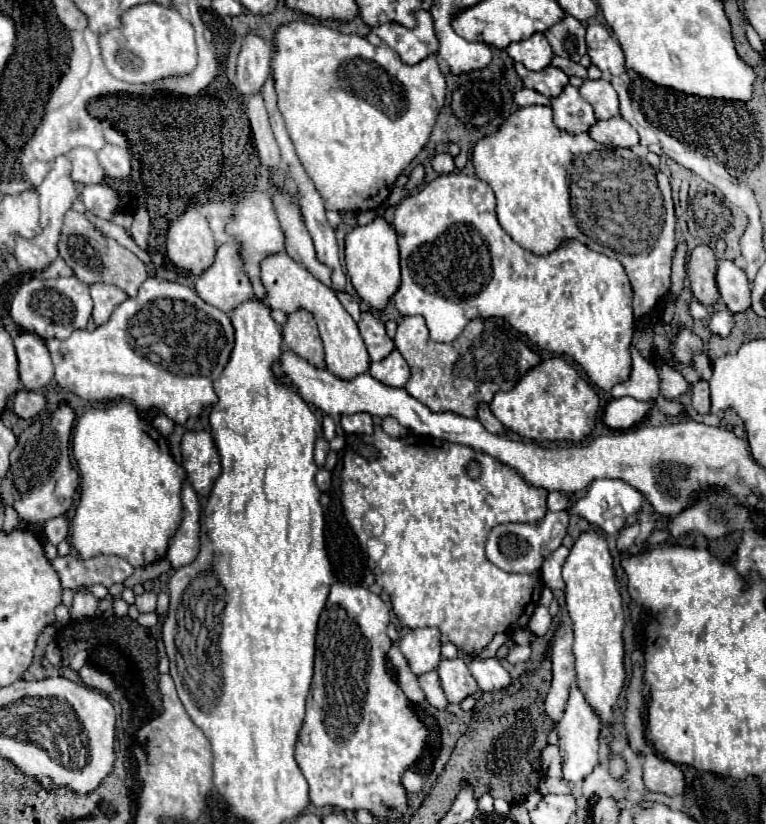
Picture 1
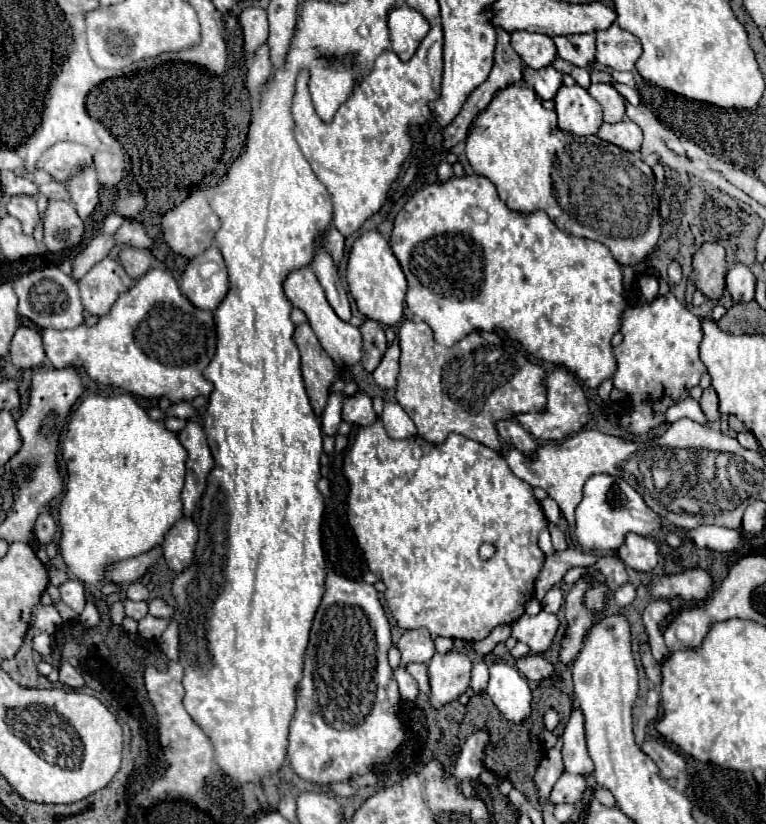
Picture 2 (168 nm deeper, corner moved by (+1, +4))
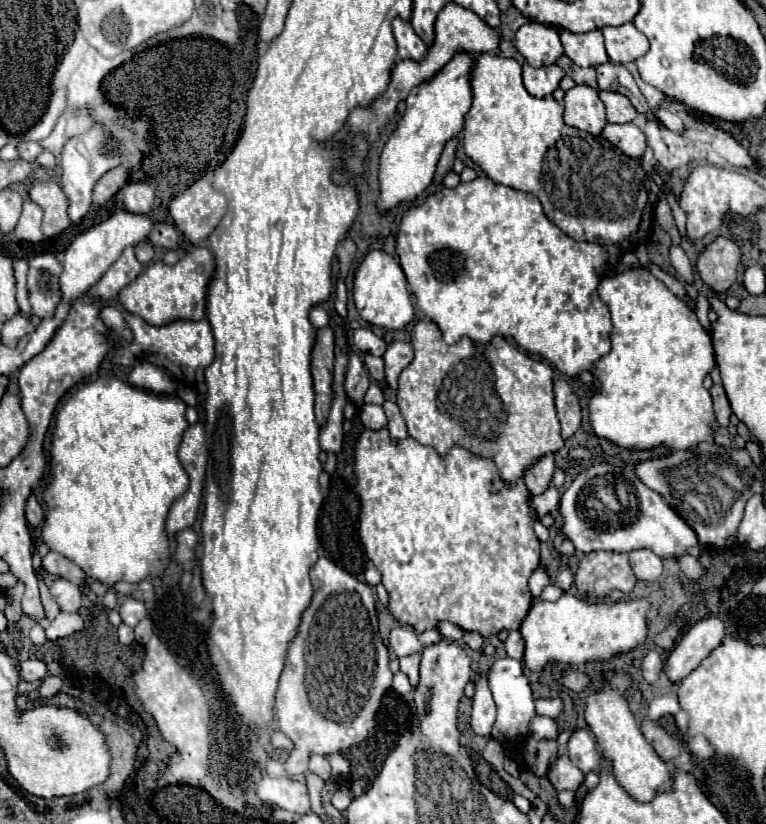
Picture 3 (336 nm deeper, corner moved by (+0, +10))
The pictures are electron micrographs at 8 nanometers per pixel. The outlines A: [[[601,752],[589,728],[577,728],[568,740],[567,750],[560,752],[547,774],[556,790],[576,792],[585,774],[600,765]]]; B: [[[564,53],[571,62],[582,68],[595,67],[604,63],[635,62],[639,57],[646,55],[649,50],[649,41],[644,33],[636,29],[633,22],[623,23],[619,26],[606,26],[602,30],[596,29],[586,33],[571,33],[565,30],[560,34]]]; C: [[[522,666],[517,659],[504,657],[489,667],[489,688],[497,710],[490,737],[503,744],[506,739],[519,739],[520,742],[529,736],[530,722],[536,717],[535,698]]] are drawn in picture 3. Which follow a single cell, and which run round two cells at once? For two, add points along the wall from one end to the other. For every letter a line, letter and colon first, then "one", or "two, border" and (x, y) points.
A: two, border (566, 751), (569, 758), (585, 773)
B: two, border (602, 30), (604, 48), (610, 61)
C: one

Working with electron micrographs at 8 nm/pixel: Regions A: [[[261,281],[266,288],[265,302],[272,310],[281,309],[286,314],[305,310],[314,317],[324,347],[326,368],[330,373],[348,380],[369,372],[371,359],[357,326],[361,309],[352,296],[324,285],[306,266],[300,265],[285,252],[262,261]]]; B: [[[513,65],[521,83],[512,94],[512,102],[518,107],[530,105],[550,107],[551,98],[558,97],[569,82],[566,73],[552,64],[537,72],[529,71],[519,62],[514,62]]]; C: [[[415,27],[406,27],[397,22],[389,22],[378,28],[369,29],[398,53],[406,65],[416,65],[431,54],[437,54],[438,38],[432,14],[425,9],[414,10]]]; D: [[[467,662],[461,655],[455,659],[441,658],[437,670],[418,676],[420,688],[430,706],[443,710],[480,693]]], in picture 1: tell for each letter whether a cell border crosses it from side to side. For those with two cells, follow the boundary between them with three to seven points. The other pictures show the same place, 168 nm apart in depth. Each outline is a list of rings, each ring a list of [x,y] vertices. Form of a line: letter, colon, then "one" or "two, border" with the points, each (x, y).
A: two, border (335, 291), (335, 295), (343, 308), (356, 321)
B: two, border (521, 85), (537, 90), (550, 99)
C: one
D: two, border (437, 670), (438, 683), (445, 699), (450, 705)

